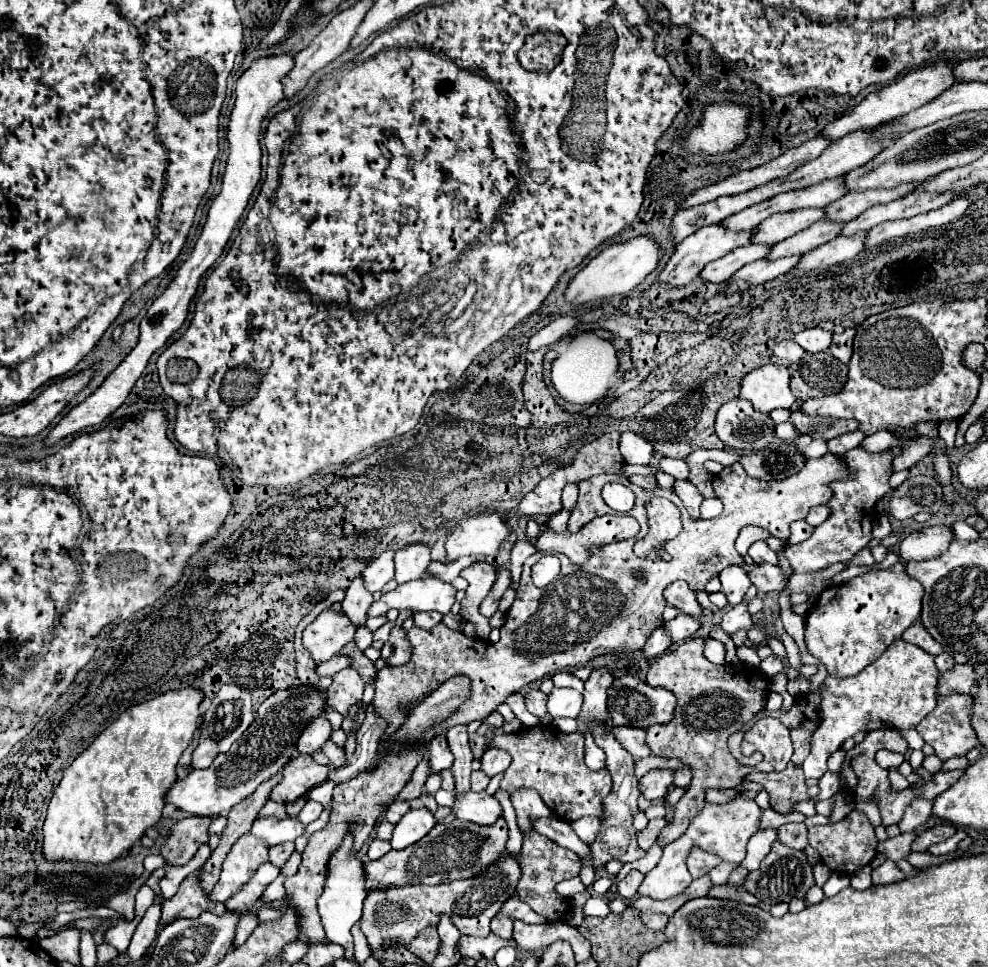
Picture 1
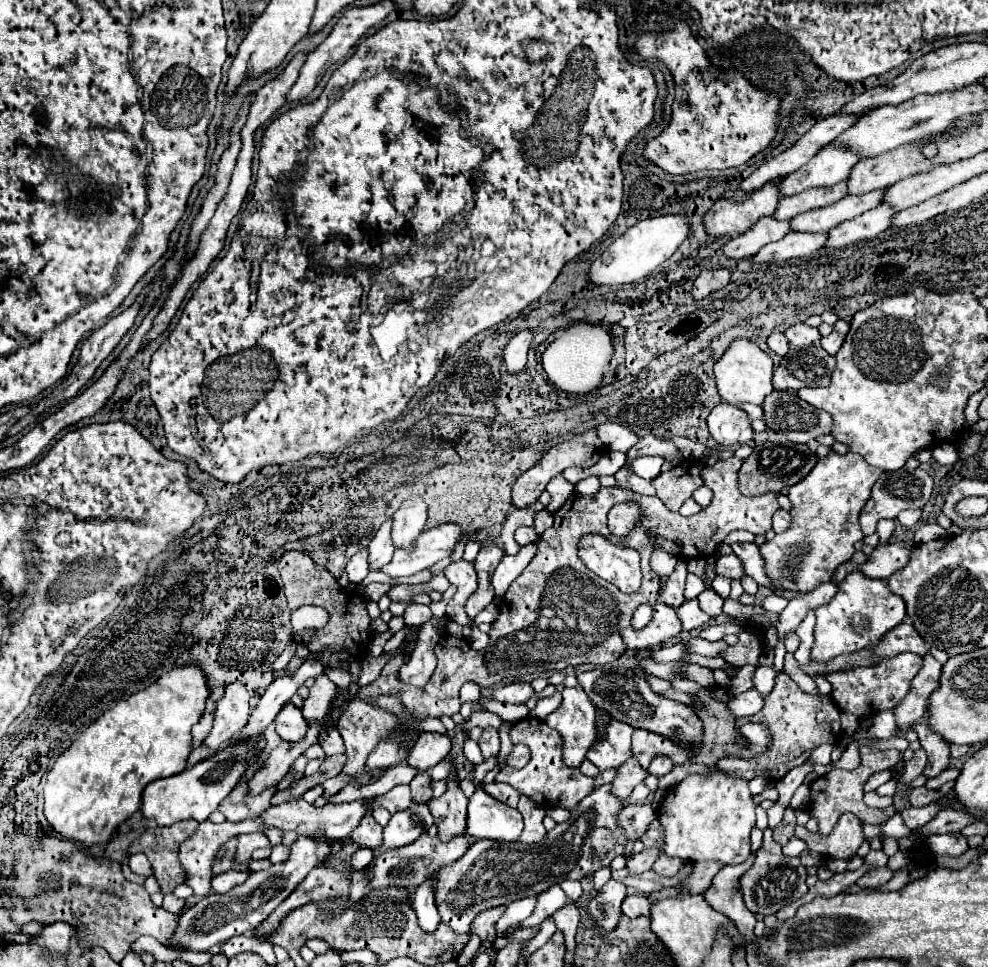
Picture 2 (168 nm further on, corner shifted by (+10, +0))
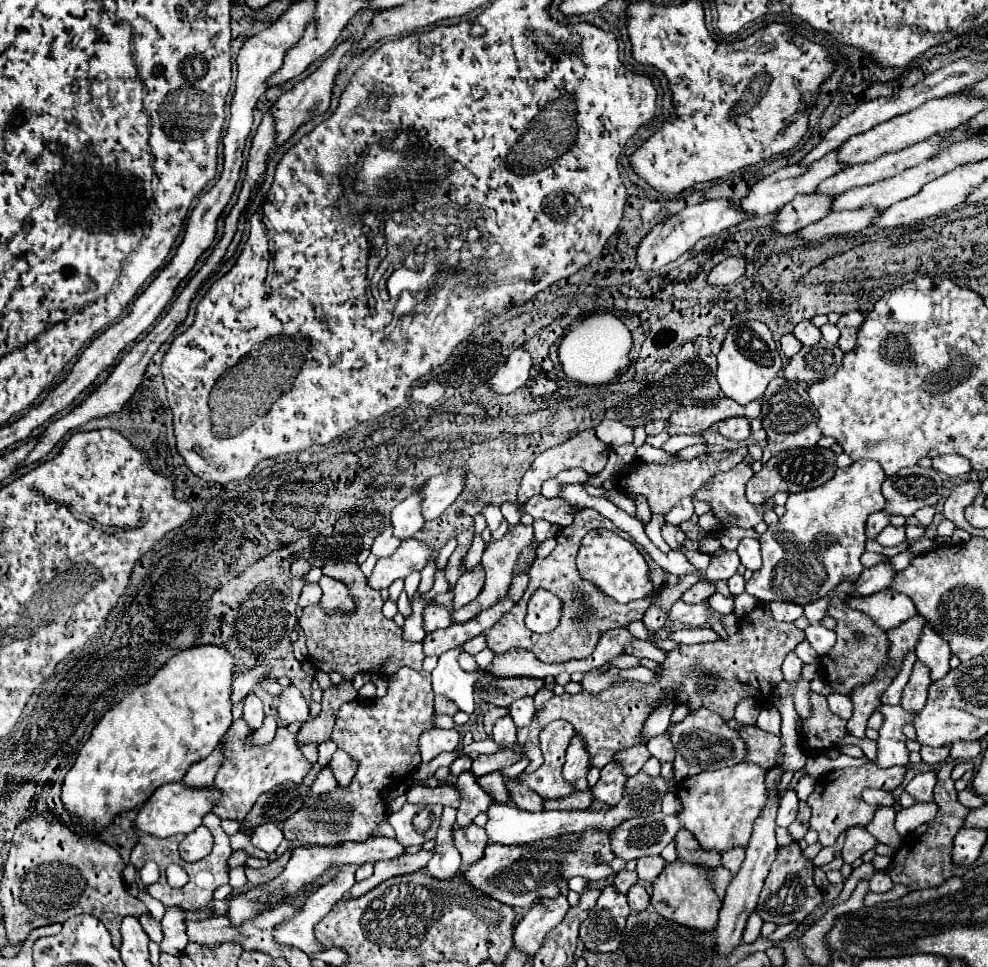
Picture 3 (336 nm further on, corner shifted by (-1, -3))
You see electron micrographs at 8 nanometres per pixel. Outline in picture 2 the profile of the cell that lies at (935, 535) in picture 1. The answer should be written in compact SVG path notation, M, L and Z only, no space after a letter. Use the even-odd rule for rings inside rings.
M894 541L888 545L878 545L870 559L860 567L860 571L866 577L876 577L876 579L888 579L892 573L900 571L908 561L910 555L914 553L914 543L906 541Z

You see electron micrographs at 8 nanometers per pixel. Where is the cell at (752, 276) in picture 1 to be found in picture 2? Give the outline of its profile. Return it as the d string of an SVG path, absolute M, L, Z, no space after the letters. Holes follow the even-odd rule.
M788 233L784 239L762 247L762 251L754 255L752 263L762 265L762 263L774 263L774 261L784 263L794 259L808 259L822 249L826 239L828 235L824 233Z

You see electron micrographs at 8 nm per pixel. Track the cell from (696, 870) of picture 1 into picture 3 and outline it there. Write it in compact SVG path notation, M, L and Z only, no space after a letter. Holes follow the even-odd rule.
M643 856L643 858L637 858L637 874L641 880L645 882L653 882L659 872L665 868L665 860L661 856Z

